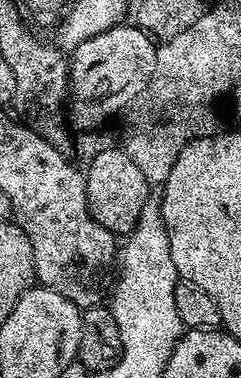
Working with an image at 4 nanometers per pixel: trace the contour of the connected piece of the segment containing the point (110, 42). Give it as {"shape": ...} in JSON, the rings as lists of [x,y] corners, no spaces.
{"shape":[[[119,24],[92,36],[73,47],[69,55],[72,94],[79,98],[79,102],[72,106],[73,113],[74,110],[78,113],[72,118],[75,131],[94,130],[104,125],[113,114],[121,115],[146,91],[154,78],[159,56],[155,39],[137,24],[126,25]]]}

